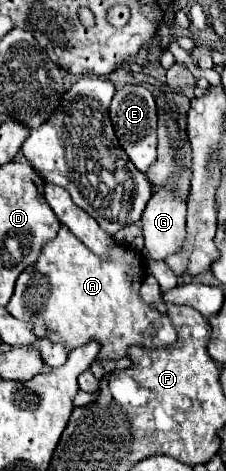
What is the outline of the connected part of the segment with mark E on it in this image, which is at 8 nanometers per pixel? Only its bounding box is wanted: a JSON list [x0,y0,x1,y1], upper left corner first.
[109,85,157,173]

